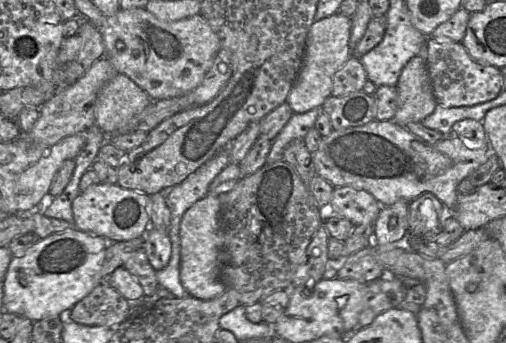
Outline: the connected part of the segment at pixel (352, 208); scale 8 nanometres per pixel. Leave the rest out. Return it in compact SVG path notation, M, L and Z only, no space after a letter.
M353 187L335 188L329 205L333 214L348 219L354 226L374 224L381 209L370 193Z

